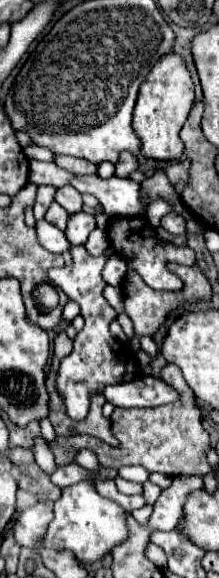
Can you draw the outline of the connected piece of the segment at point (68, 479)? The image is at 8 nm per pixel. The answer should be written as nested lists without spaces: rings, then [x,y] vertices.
[[[67,464],[67,466],[57,466],[55,472],[51,474],[51,480],[53,484],[59,486],[61,489],[71,486],[77,482],[77,480],[87,480],[89,478],[89,472],[79,468],[77,464]]]

